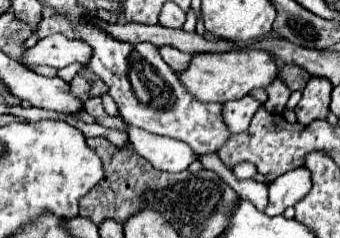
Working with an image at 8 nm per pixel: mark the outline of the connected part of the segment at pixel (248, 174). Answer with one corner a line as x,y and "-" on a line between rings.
246,162
236,164
236,168
232,168
232,172
234,172
234,176
236,176
238,180
244,180
244,178
254,178
254,176
256,176
256,168
254,168
252,164
246,164

